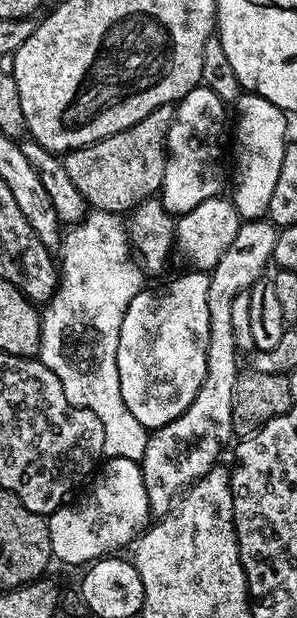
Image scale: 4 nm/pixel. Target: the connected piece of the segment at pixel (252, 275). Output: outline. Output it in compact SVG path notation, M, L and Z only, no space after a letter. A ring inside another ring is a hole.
M269 219L243 220L242 225L236 231L236 239L232 239L232 247L220 255L220 263L216 263L214 269L209 270L210 282L208 283L208 351L206 352L206 374L204 383L200 383L200 391L196 391L196 399L182 412L172 423L153 430L146 438L144 455L140 462L144 479L155 490L163 489L168 496L177 498L185 488L200 480L209 469L219 464L222 448L229 443L230 437L235 436L232 427L232 391L238 382L240 366L240 354L236 347L236 335L232 335L232 299L236 295L250 290L263 276L262 268L271 264L278 238L278 229Z

